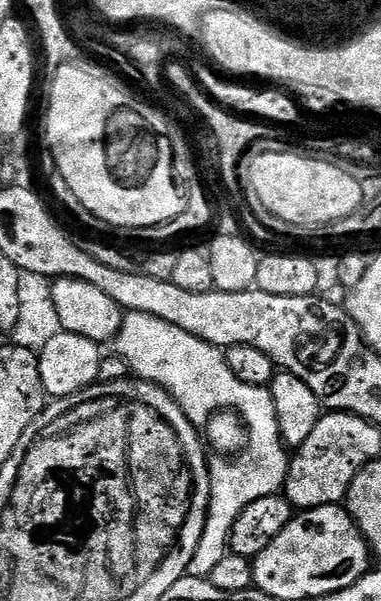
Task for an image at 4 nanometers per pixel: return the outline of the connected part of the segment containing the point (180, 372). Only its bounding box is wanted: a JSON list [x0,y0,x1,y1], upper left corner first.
[114,313,289,578]

